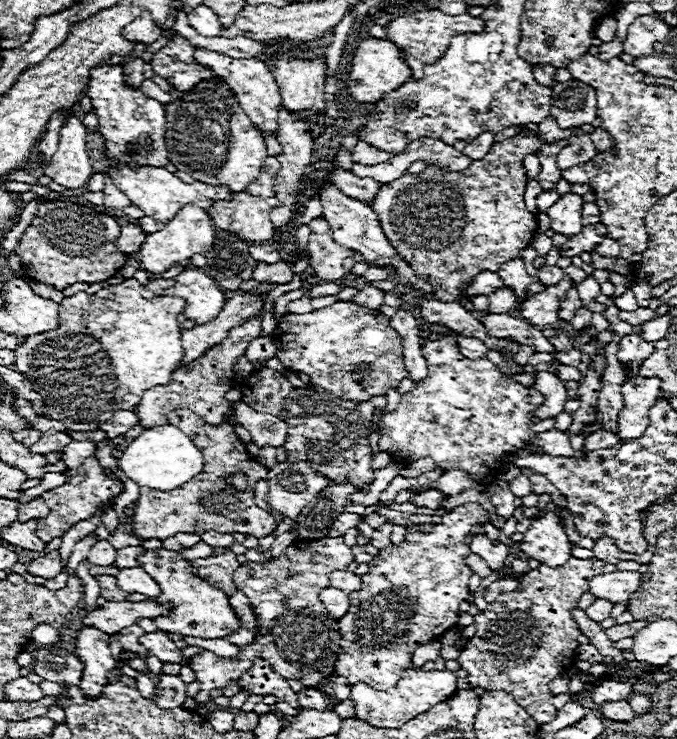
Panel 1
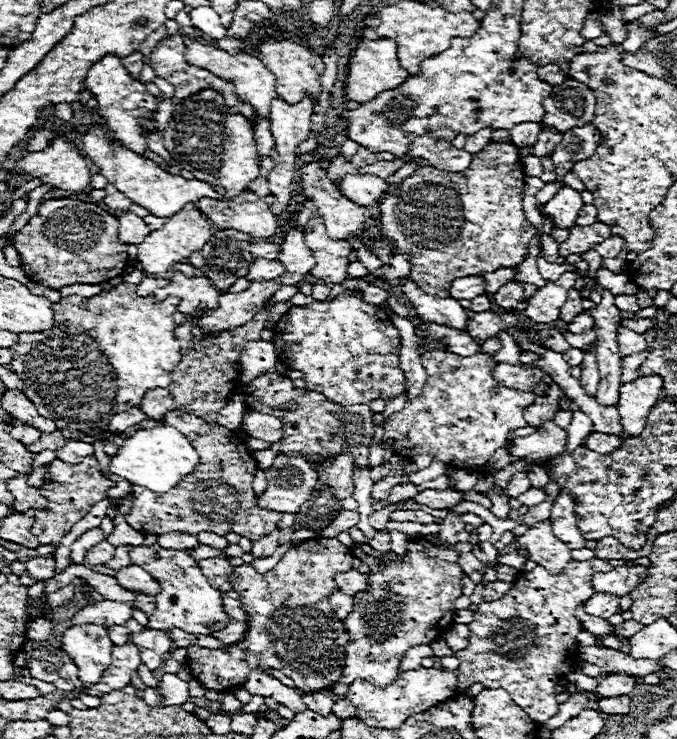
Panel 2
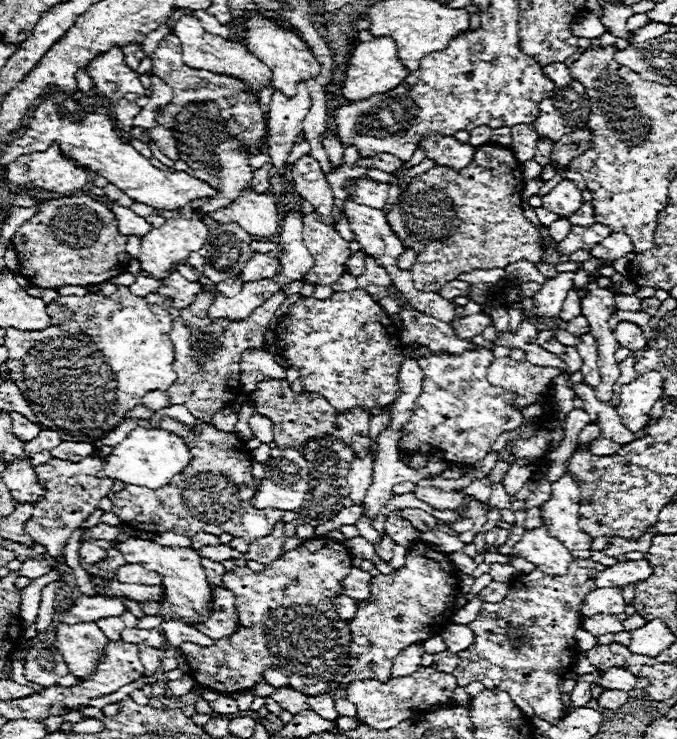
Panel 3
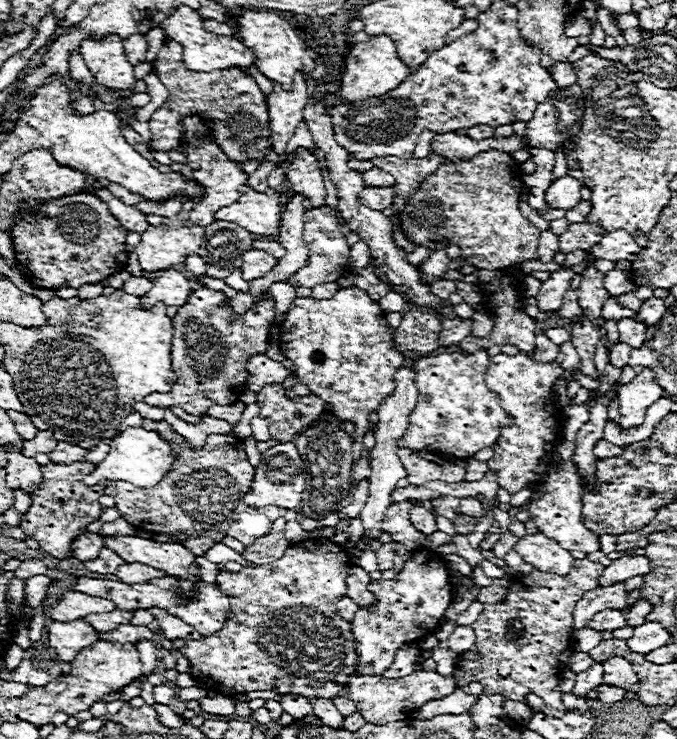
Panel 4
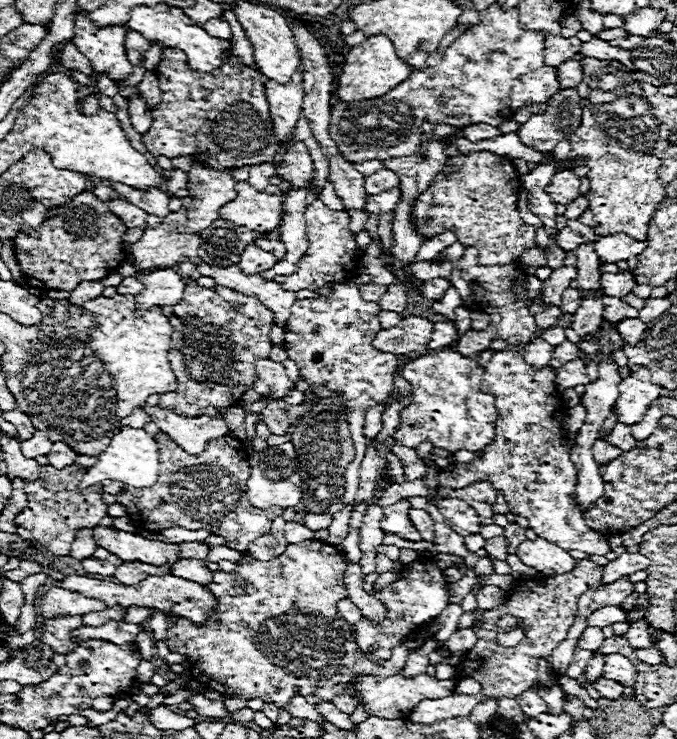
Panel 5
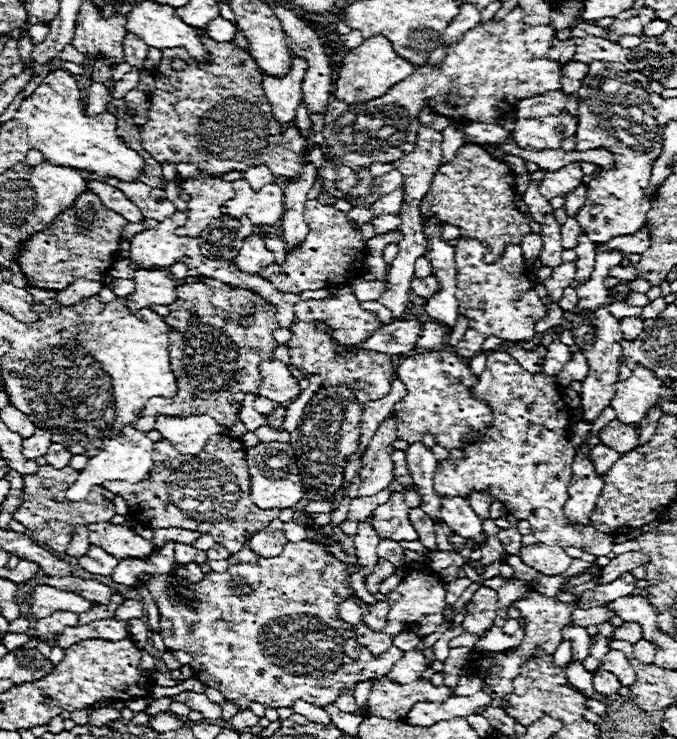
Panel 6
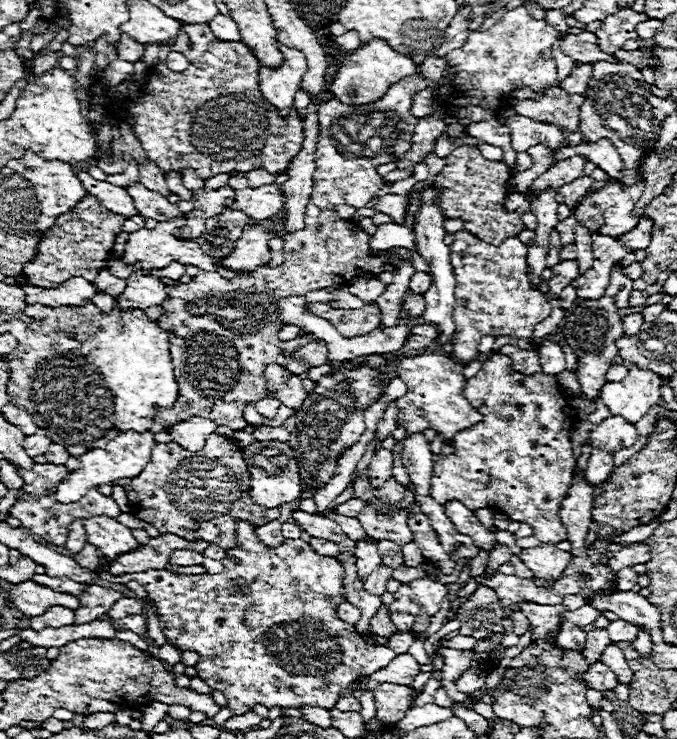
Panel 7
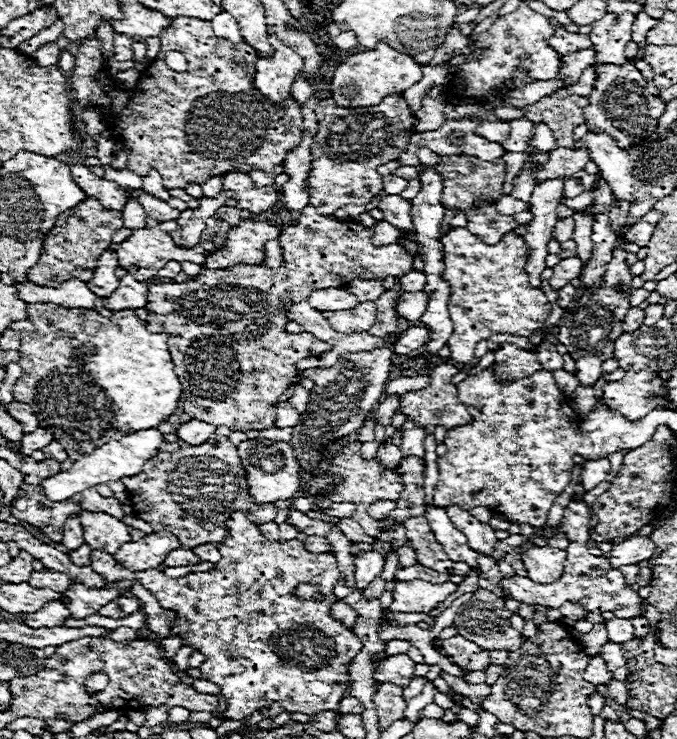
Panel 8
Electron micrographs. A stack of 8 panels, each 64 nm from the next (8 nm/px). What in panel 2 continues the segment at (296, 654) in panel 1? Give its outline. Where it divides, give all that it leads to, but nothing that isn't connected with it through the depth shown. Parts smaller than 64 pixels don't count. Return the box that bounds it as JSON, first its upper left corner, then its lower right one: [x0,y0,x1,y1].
[188,538,352,692]

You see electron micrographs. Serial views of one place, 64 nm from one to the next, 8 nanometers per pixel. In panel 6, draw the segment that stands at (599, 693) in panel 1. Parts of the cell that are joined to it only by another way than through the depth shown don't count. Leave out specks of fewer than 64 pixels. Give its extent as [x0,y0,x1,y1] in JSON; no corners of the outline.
[602,650,636,686]

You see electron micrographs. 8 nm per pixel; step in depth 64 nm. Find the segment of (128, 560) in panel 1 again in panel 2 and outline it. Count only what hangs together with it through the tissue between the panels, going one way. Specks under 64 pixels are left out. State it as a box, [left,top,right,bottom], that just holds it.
[106,546,132,570]

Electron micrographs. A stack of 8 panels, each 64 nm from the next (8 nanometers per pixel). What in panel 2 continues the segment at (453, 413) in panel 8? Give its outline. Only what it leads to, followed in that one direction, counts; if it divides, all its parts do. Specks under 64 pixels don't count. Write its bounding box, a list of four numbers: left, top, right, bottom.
[384,348,536,472]

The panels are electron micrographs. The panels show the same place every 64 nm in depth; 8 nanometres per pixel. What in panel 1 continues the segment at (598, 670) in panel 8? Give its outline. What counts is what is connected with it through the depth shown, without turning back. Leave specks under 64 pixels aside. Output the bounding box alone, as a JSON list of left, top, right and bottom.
[600,700,634,722]

